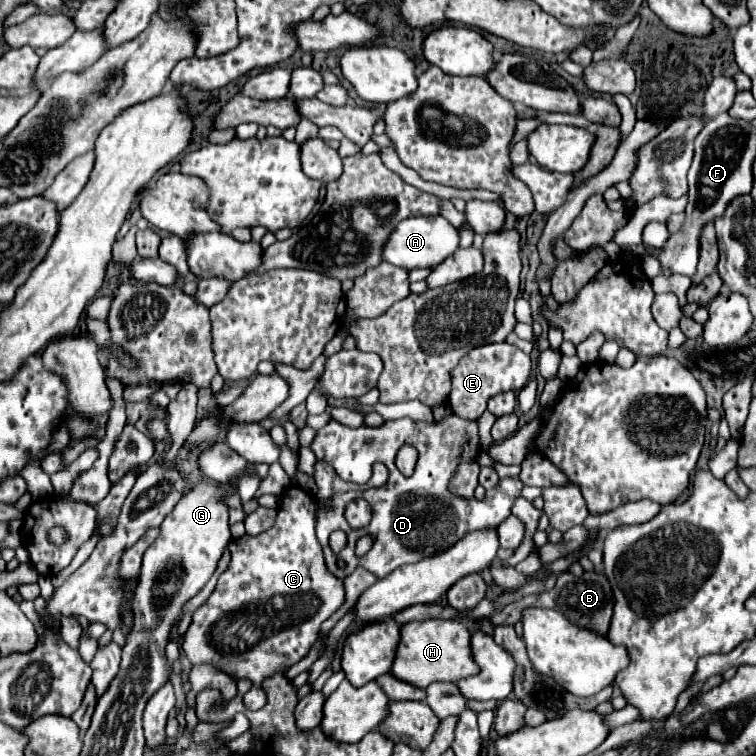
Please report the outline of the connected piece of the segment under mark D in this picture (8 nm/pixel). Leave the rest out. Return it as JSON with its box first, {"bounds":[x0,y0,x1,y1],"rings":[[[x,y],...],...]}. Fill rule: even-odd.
{"bounds":[312,414,524,580],"rings":[[[454,414],[434,424],[400,418],[400,420],[388,420],[378,428],[370,428],[365,424],[358,428],[348,428],[336,420],[330,420],[324,428],[318,430],[312,442],[312,450],[320,462],[334,466],[334,470],[338,472],[342,480],[366,484],[371,477],[374,462],[384,462],[390,470],[388,482],[382,488],[374,488],[374,490],[370,488],[362,492],[342,492],[330,498],[330,510],[318,508],[318,514],[316,514],[318,540],[324,548],[326,566],[336,578],[344,580],[358,566],[370,570],[378,578],[384,578],[398,566],[418,562],[424,556],[430,556],[438,550],[444,550],[446,546],[452,546],[466,532],[498,526],[506,516],[510,516],[512,504],[518,498],[522,498],[524,484],[520,476],[500,478],[498,486],[486,490],[484,500],[476,500],[476,498],[464,500],[448,492],[448,482],[454,470],[457,470],[461,456],[464,462],[470,462],[479,451],[479,434],[476,424],[474,422],[462,424],[462,420],[464,418],[458,418]],[[454,426],[460,426],[460,428],[454,428]],[[462,426],[468,426],[468,428],[462,428]],[[404,444],[410,444],[418,450],[418,462],[410,478],[402,476],[402,472],[394,464],[396,454]],[[356,498],[364,498],[366,502],[370,502],[370,508],[372,508],[370,524],[360,530],[354,530],[344,518],[346,504]],[[334,530],[344,530],[348,534],[348,546],[338,556],[328,546],[328,536]],[[364,534],[372,534],[374,544],[368,554],[358,558],[354,554],[354,546],[356,546],[356,540]],[[338,558],[346,562],[344,570],[336,568]]]}

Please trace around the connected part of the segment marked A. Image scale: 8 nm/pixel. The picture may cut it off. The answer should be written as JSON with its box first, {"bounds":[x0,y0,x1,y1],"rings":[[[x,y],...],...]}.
{"bounds":[382,216,458,270],"rings":[[[416,216],[402,220],[390,238],[384,242],[382,260],[394,266],[414,270],[414,268],[434,268],[444,258],[448,258],[458,248],[458,230],[442,216]]]}

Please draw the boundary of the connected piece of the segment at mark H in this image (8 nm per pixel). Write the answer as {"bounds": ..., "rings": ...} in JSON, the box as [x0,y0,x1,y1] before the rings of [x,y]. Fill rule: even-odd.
{"bounds":[390,620,478,688],"rings":[[[424,620],[400,626],[396,656],[390,670],[396,678],[418,688],[428,688],[432,682],[458,682],[478,672],[470,656],[470,630],[460,620]]]}

